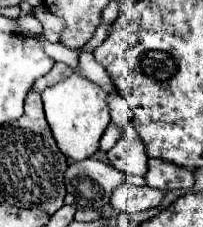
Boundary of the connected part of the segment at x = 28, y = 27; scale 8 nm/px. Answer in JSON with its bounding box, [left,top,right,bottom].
[18,16,42,34]

